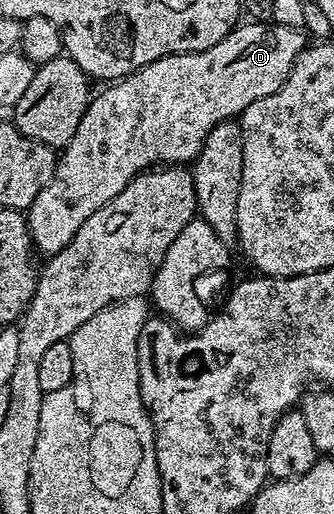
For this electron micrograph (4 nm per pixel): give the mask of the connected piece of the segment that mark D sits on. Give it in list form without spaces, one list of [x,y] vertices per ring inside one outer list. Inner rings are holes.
[[[244,22],[233,28],[222,42],[201,52],[184,52],[181,56],[163,56],[124,79],[109,83],[93,95],[88,109],[74,130],[74,138],[59,153],[50,182],[26,210],[28,232],[37,253],[50,257],[61,252],[78,234],[82,222],[110,198],[114,198],[136,176],[157,166],[184,166],[195,161],[206,142],[206,134],[223,120],[236,120],[258,98],[277,92],[286,82],[294,62],[304,53],[306,36],[299,28],[274,23]]]

